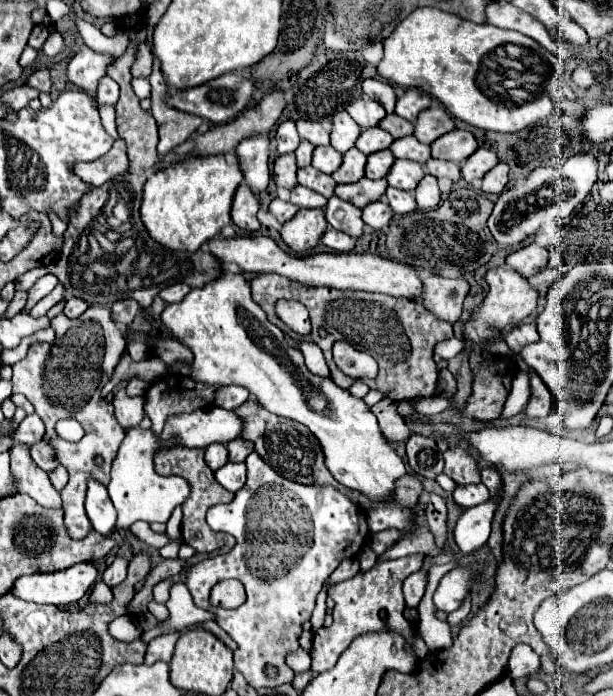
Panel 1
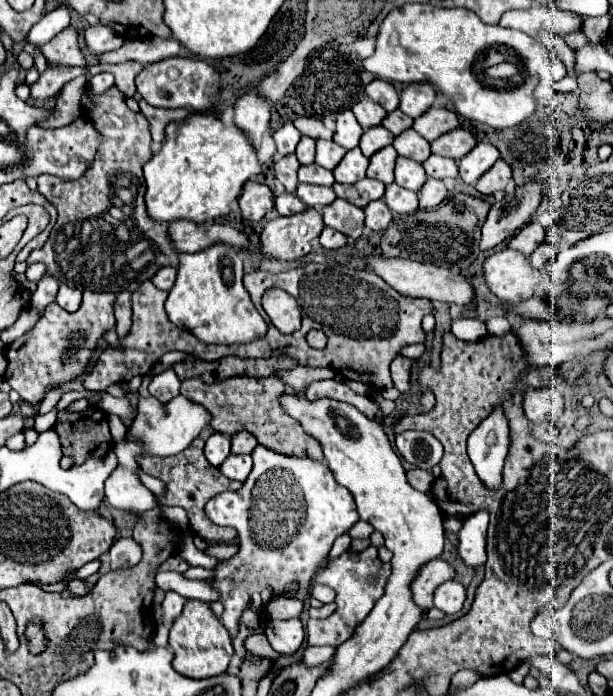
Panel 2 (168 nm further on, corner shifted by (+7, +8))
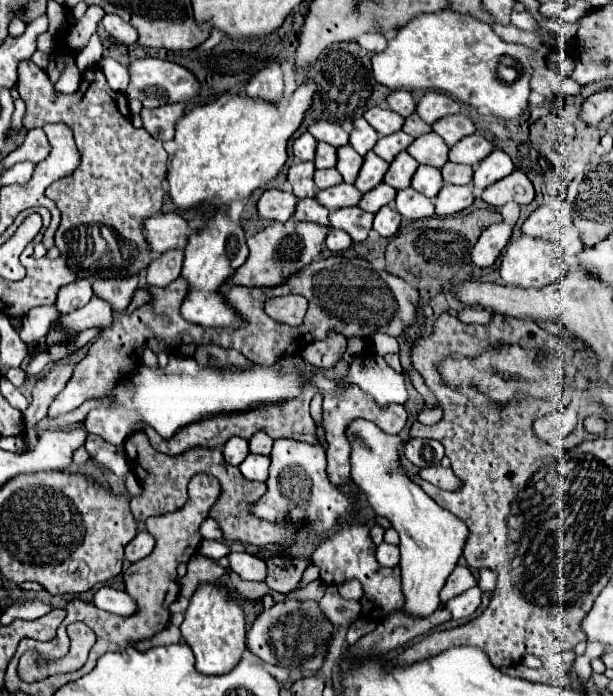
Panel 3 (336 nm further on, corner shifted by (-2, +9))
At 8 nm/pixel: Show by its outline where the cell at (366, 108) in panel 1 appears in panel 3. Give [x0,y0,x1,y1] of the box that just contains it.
[365,107,403,135]

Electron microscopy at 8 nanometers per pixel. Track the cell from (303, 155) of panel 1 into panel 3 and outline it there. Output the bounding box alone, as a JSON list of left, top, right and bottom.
[313,141,337,169]

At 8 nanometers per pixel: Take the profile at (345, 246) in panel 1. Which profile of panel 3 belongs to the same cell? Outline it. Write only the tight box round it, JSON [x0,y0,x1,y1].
[327,229,351,251]

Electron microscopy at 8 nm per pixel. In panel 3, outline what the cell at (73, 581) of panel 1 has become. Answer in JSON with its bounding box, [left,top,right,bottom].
[93,585,135,615]

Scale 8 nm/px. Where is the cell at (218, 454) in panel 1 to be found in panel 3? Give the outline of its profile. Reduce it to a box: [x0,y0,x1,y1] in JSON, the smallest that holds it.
[223,437,249,465]

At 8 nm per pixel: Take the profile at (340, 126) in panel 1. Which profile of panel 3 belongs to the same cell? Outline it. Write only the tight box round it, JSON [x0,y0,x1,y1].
[349,117,379,155]

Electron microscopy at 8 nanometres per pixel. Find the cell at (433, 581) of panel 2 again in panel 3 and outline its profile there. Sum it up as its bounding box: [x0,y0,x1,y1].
[439,565,477,603]

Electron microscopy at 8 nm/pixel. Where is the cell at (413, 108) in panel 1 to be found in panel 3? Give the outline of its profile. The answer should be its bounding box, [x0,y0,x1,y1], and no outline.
[417,91,461,123]

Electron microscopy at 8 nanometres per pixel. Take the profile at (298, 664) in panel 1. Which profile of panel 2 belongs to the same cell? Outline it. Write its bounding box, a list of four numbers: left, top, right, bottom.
[244,634,280,660]

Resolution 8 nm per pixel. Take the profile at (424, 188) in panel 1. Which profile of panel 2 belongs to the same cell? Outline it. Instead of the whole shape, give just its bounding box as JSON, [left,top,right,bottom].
[418,178,448,210]

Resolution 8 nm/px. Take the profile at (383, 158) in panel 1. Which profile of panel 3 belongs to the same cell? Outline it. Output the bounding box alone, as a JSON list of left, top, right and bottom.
[383,151,419,189]

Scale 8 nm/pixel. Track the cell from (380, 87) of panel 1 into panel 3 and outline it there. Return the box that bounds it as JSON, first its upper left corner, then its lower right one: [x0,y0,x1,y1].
[387,89,415,117]

